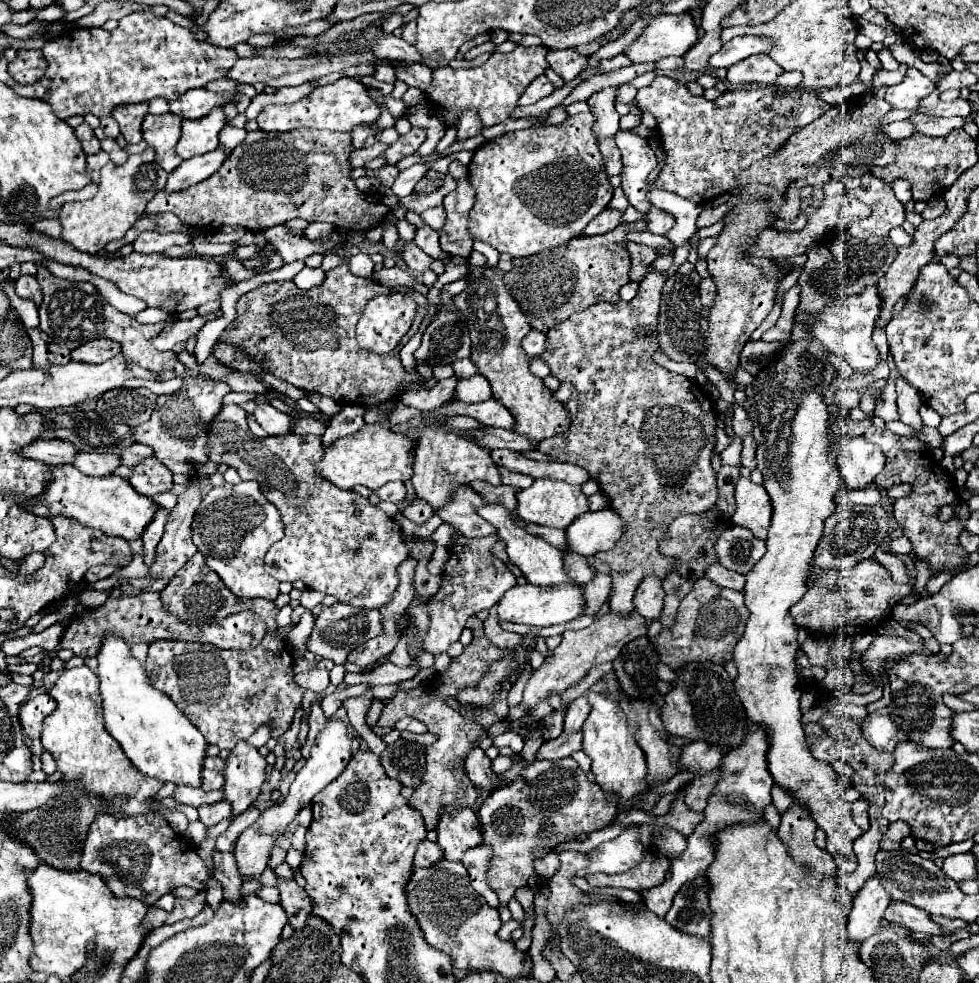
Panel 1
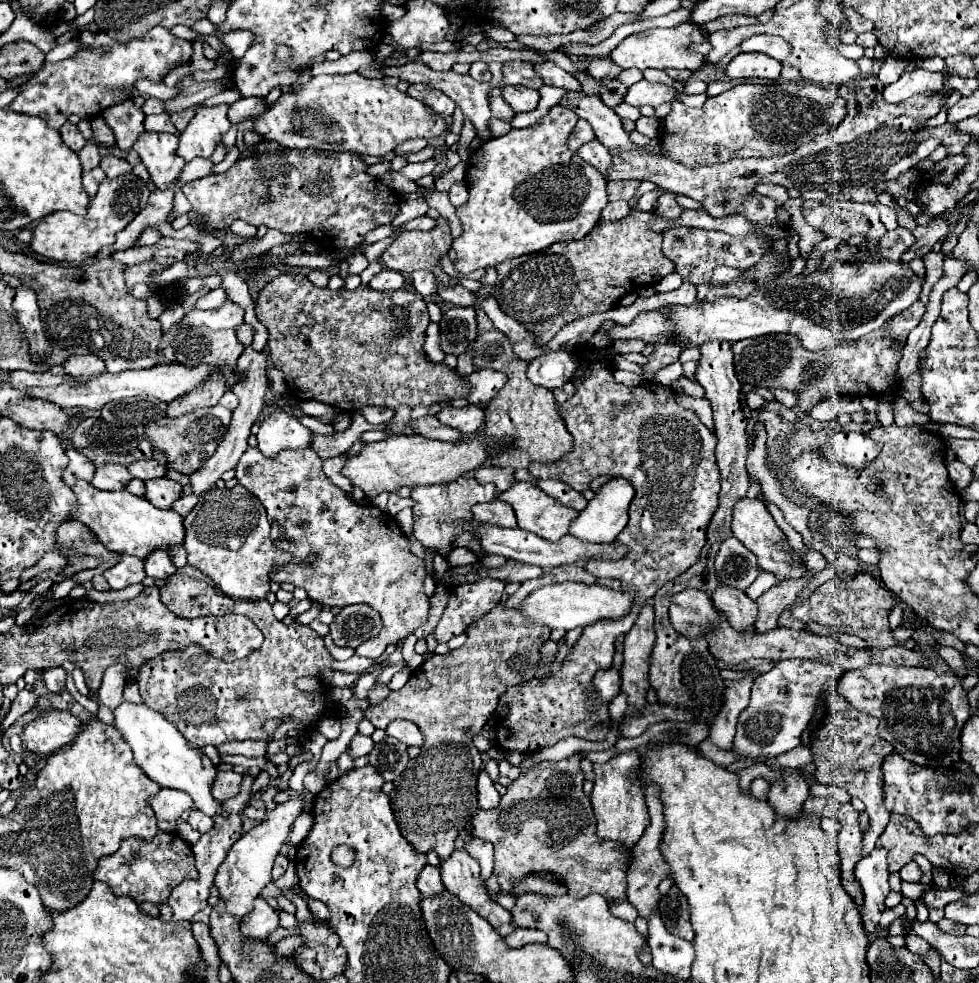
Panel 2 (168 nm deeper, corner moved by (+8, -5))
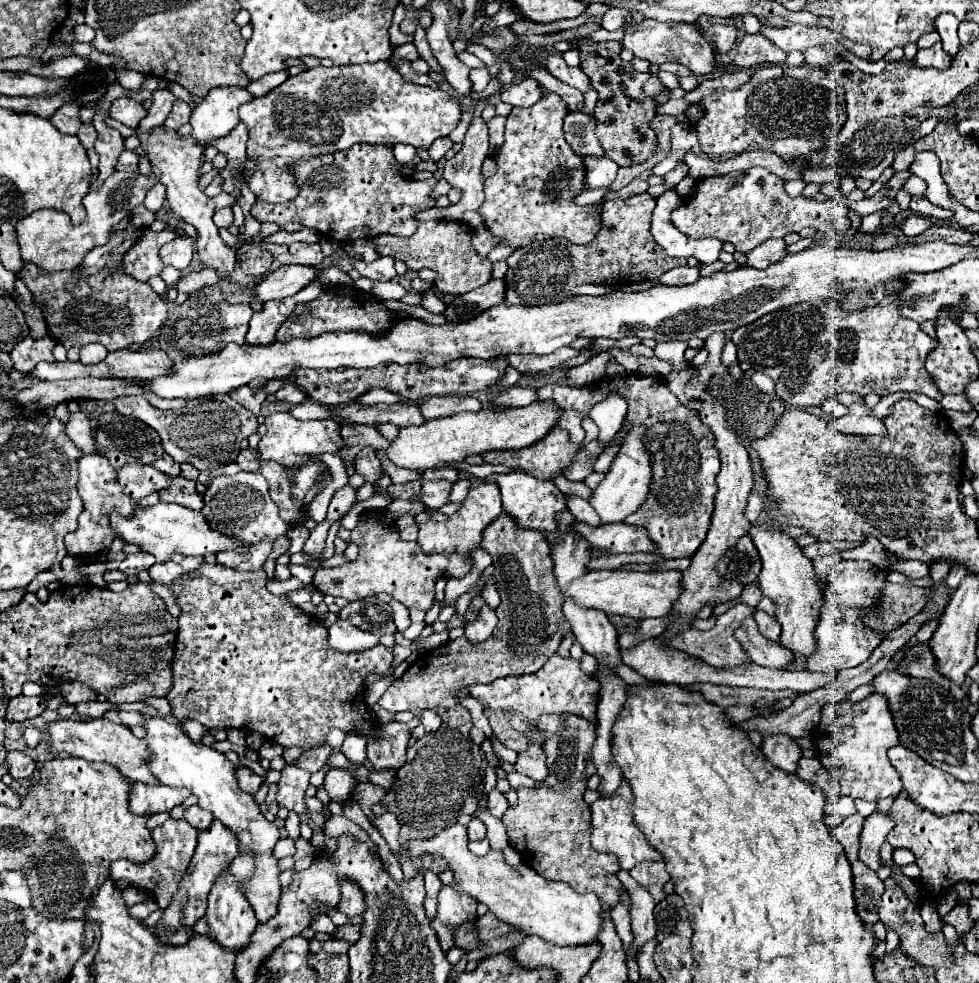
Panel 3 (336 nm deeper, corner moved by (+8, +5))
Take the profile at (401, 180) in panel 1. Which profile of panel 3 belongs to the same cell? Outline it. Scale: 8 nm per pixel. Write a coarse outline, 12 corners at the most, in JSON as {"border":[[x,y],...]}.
{"border":[[449,136],[439,138],[431,144],[429,154],[437,162],[453,146]]}

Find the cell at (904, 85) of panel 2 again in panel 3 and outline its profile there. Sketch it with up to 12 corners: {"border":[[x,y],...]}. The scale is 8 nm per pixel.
{"border":[[943,44],[919,50],[913,64],[943,70],[951,56]]}

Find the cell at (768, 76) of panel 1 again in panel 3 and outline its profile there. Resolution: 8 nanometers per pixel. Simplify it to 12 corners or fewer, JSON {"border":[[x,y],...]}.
{"border":[[745,34],[735,64],[785,64],[787,54],[763,34]]}

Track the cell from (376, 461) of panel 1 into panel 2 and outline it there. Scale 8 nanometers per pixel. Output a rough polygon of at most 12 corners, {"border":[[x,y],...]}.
{"border":[[483,440],[363,444],[341,470],[365,496],[453,482]]}

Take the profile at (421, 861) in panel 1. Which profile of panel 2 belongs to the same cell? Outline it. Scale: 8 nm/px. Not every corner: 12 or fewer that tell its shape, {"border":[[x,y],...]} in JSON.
{"border":[[425,864],[417,876],[423,896],[443,890],[439,868]]}

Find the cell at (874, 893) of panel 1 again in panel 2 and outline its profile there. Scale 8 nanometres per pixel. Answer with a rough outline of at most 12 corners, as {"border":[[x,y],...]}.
{"border":[[875,848],[855,866],[863,890],[861,924],[873,934],[889,888],[887,850]]}

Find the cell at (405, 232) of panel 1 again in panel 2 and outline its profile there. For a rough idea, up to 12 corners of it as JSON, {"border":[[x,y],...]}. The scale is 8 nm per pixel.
{"border":[[447,218],[433,230],[401,234],[381,256],[401,274],[439,268],[453,236]]}

